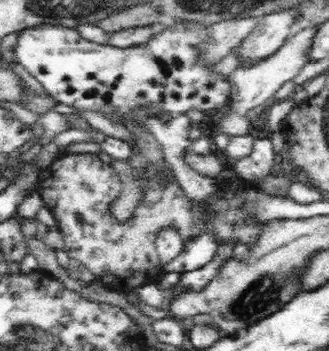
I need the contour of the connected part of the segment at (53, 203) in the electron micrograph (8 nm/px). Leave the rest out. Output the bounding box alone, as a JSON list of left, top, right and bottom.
[36,153,260,289]

